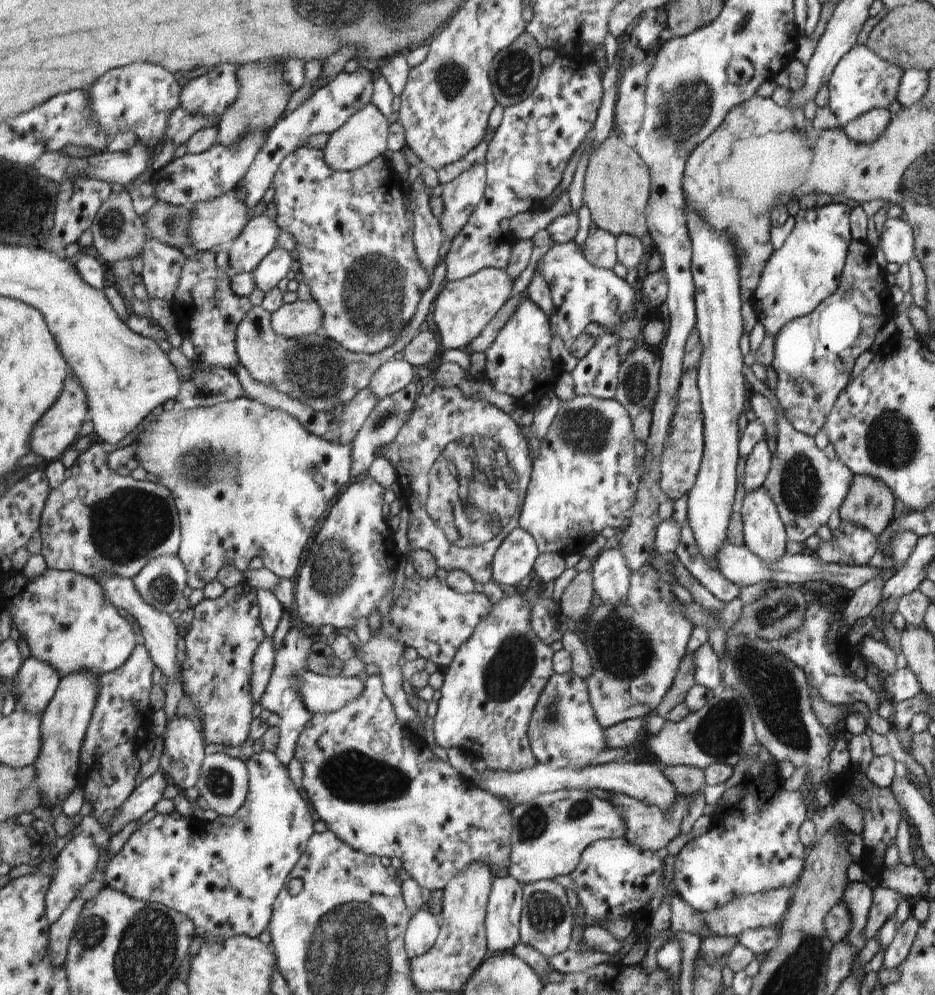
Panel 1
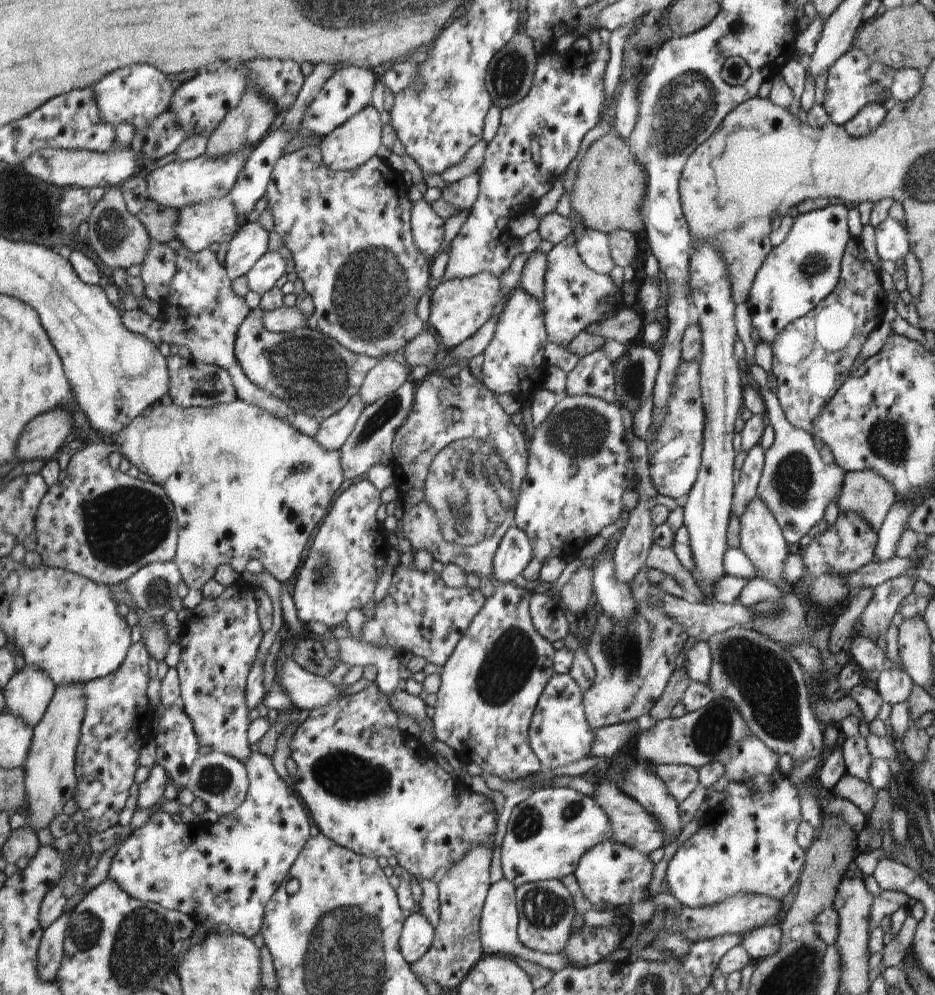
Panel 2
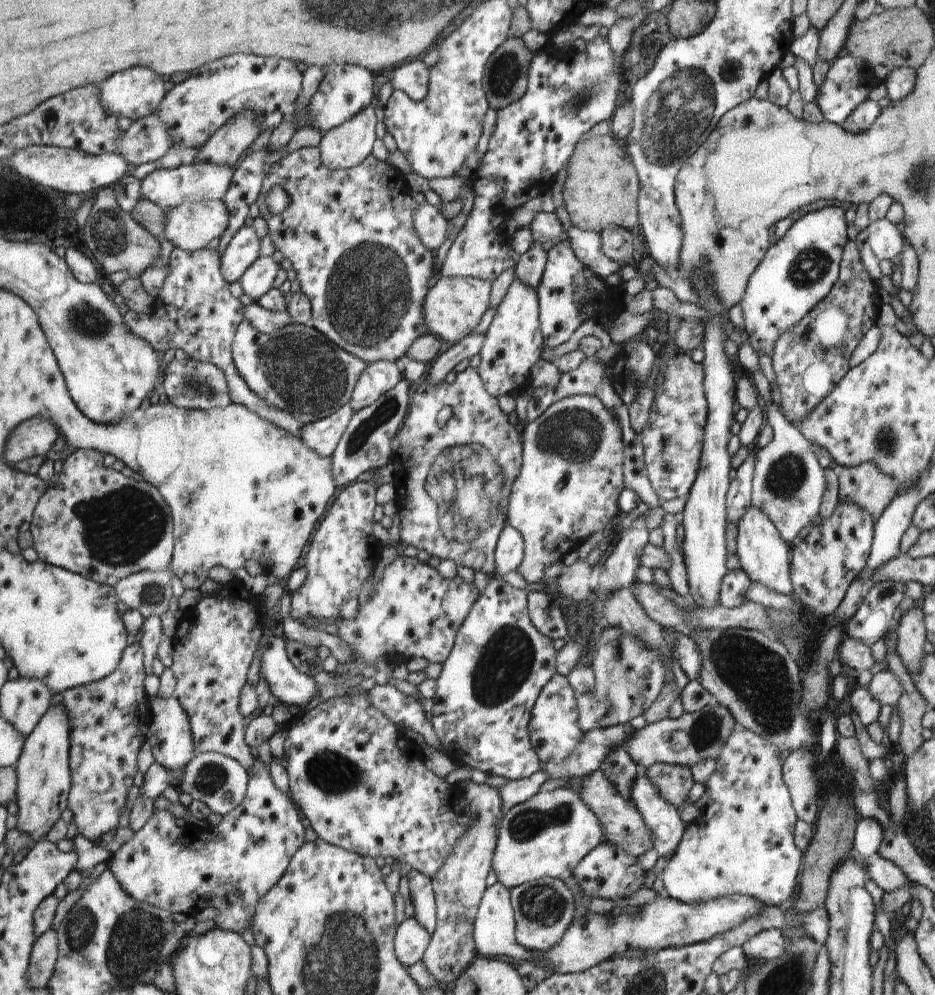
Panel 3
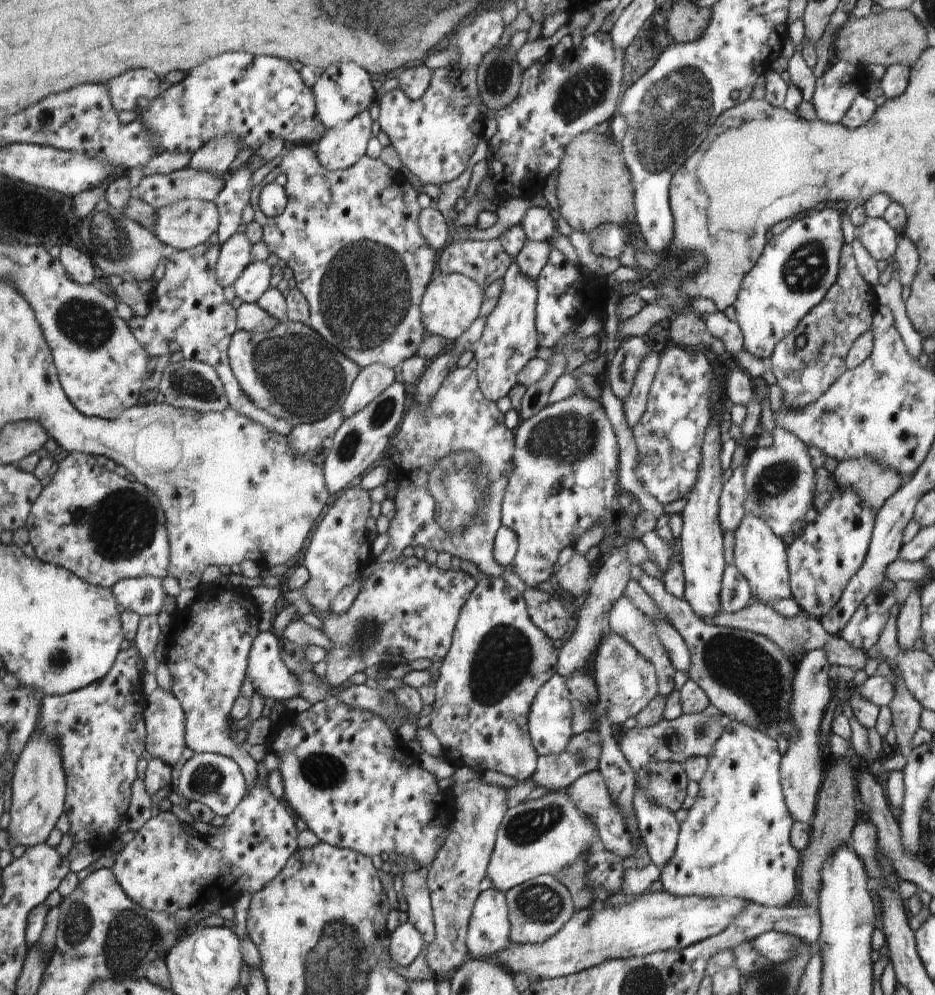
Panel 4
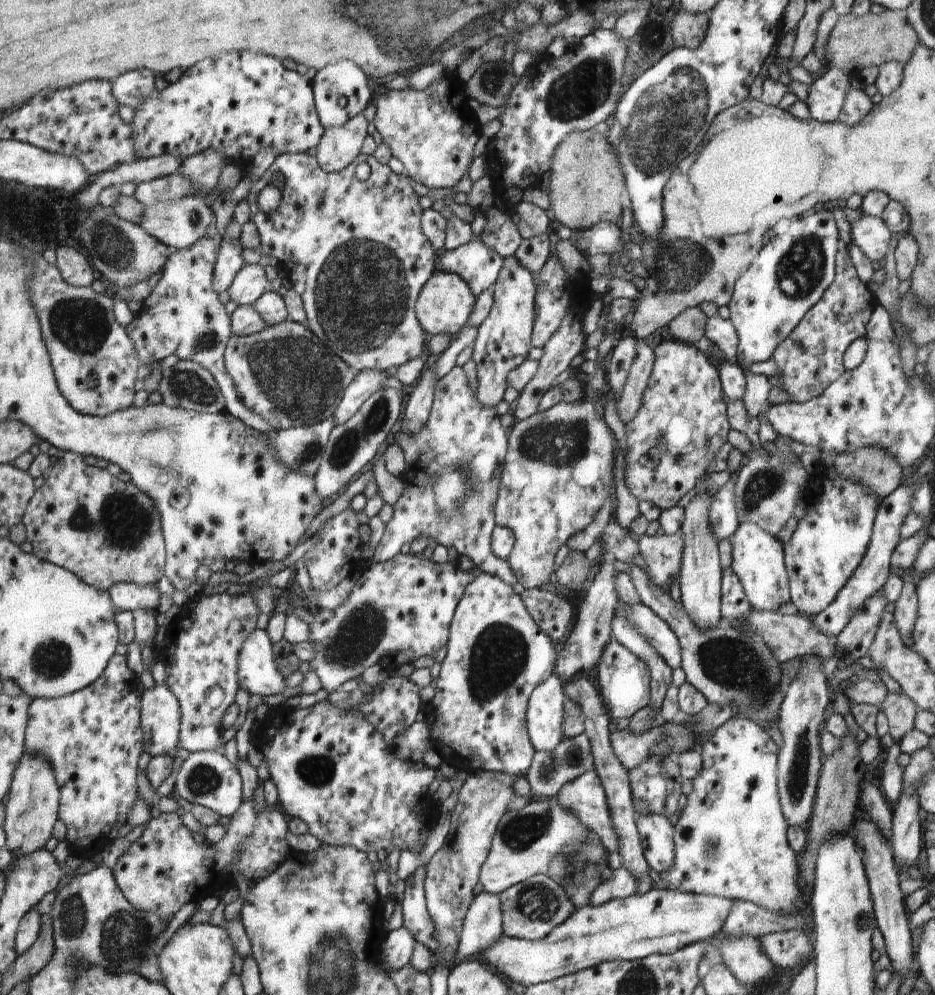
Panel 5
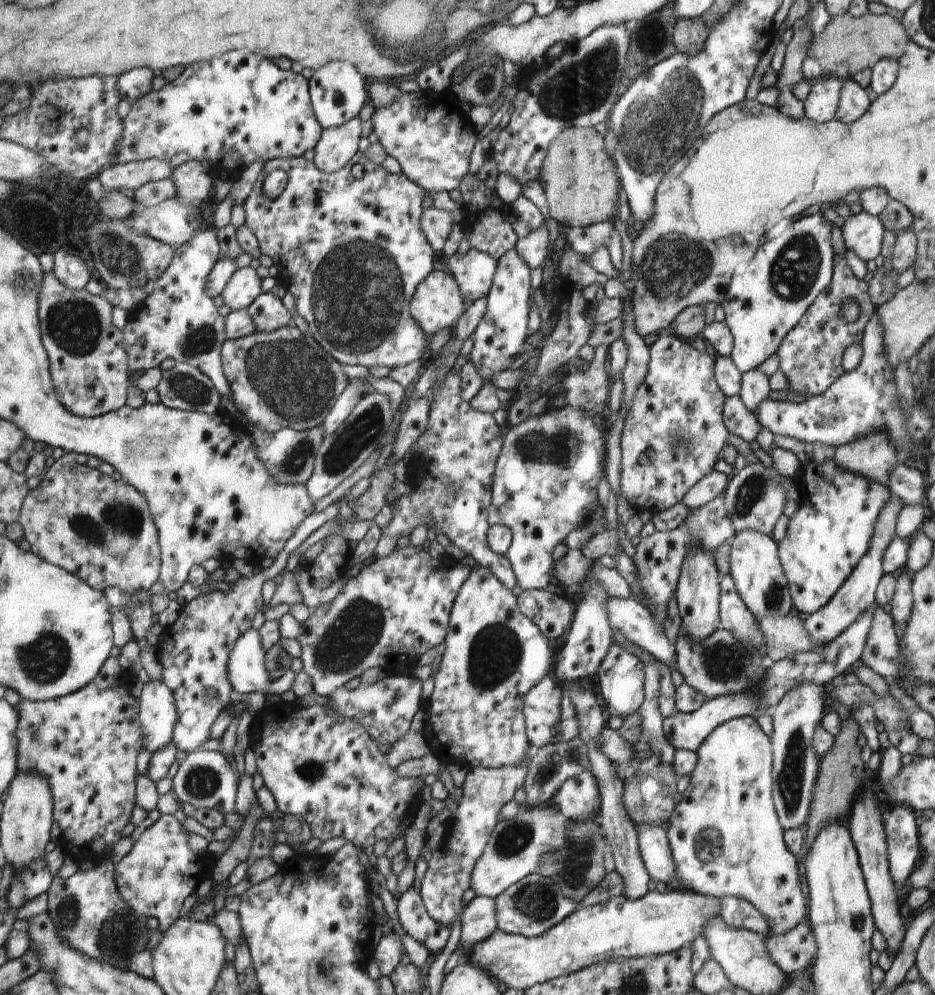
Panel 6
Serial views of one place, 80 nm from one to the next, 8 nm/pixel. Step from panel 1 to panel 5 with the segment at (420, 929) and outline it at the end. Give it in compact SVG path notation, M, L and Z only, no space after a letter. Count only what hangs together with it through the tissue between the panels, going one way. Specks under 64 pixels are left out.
M406 925L390 931L382 945L383 960L391 971L400 970L410 962L416 938Z

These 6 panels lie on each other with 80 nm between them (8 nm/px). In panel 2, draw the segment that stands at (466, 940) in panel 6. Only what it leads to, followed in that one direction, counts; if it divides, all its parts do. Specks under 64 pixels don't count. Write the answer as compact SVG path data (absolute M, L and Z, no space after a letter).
M504 878L490 886L490 890L486 894L486 902L482 906L479 922L479 939L484 953L487 955L514 956L515 960L523 958L554 973L566 968L570 964L562 951L540 954L538 951L531 951L520 942L517 935L519 914L515 901L515 892L516 887Z

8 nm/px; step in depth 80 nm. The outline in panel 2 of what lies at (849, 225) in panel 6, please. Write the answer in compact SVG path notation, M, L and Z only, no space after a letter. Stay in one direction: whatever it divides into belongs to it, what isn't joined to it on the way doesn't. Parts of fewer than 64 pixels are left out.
M888 217L875 228L876 250L880 260L900 260L912 250L904 223Z

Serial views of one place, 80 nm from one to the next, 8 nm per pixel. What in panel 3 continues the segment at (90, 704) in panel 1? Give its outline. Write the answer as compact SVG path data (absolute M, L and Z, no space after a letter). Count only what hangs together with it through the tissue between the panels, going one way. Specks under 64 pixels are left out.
M49 706L36 730L25 741L25 751L18 761L19 785L17 794L17 826L30 835L36 843L50 832L56 820L66 810L66 798L72 790L72 769L69 752L72 750L72 729L67 711L61 706Z

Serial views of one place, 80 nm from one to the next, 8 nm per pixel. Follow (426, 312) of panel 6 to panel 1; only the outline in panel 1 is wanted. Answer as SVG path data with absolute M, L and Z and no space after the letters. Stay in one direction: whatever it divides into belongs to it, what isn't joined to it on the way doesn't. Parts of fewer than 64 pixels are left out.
M493 267L482 268L462 280L448 282L433 302L431 312L434 323L440 332L441 346L445 350L463 350L470 345L478 334L488 326L496 312L504 306L510 296L514 280L510 280L506 270Z

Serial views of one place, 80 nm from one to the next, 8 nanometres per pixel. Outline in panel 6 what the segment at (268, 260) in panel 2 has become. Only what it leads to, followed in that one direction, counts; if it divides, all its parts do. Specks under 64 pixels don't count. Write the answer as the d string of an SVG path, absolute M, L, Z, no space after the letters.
M252 266L236 269L220 295L224 300L223 304L229 306L232 311L247 309L262 293L261 280Z

